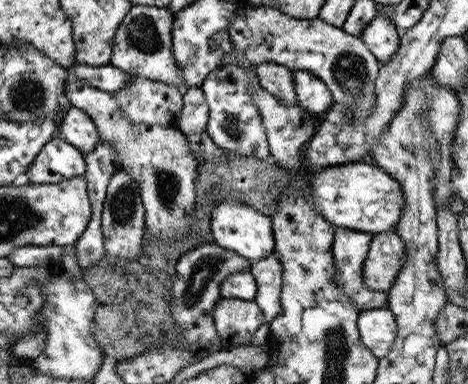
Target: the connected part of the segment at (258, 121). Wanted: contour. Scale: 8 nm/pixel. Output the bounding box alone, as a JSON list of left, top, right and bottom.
[200,64,270,160]

